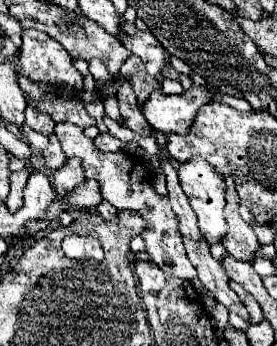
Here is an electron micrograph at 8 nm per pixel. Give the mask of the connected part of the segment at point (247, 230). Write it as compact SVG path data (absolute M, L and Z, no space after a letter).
M227 175L225 177L227 183L227 193L225 193L225 219L229 225L229 233L223 237L223 247L229 251L229 255L233 255L239 261L255 261L255 253L261 249L261 243L257 241L255 231L241 219L239 215L239 197L235 191L235 183L233 179Z

